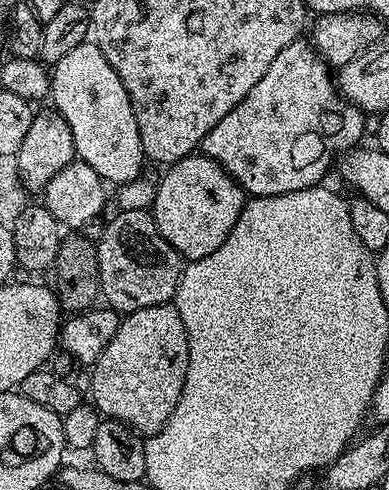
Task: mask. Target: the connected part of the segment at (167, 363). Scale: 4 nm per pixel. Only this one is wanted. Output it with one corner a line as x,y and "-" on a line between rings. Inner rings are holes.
172,302
130,311
115,329
115,337
107,341
107,349
92,364
91,402
104,418
118,419
142,437
154,435
167,425
175,405
179,405
188,364
187,333

